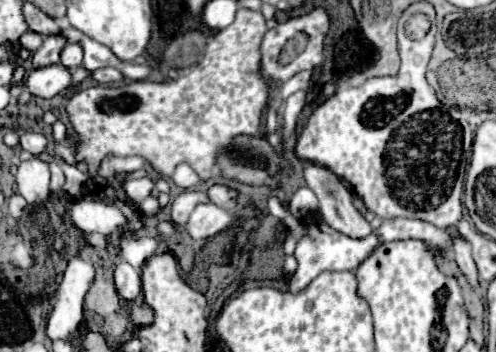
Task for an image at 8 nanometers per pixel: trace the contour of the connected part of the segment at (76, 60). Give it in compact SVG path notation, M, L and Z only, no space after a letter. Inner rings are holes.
M70 43L62 49L60 65L64 65L68 71L76 71L82 63L82 47L78 43Z

